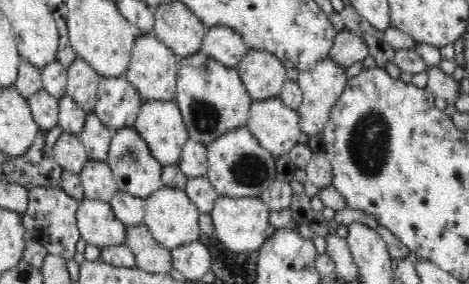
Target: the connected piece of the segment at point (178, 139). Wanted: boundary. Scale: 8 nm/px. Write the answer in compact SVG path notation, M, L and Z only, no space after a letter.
M175 100L143 102L139 115L133 125L138 134L146 141L152 156L163 166L179 163L182 147L189 140L189 134L181 115L181 110Z

